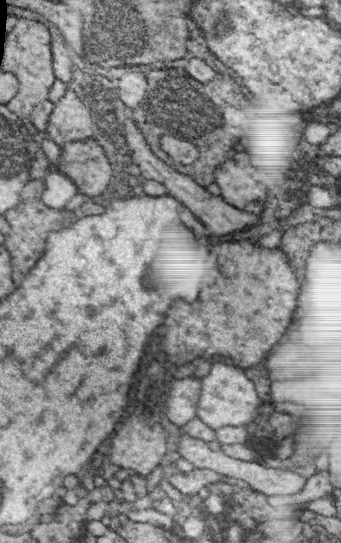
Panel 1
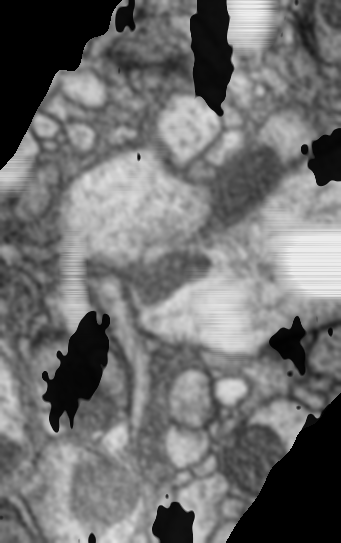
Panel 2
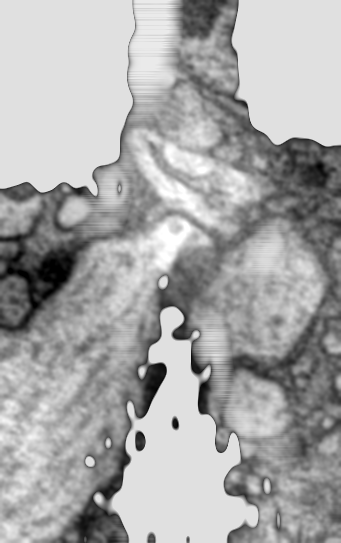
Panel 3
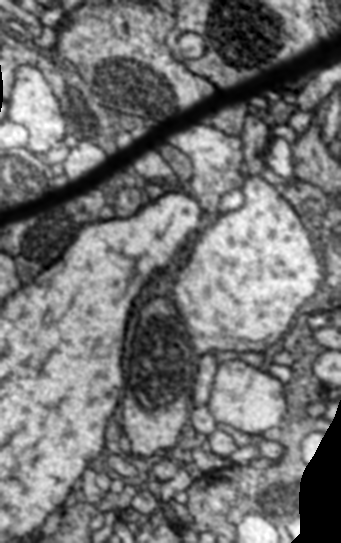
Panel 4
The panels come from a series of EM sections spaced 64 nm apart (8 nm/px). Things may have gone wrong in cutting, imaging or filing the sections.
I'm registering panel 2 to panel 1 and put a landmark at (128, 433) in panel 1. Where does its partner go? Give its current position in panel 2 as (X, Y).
(292, 146)

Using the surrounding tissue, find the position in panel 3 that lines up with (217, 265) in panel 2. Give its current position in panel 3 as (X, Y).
(153, 308)

